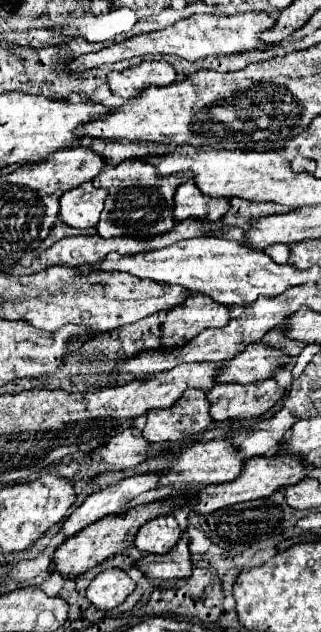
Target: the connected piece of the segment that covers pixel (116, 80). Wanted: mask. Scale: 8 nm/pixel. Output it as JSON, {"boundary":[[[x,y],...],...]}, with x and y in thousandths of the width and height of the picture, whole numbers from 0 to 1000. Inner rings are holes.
{"boundary":[[[442,97],[424,106],[336,119],[349,147],[386,157],[417,153],[461,134],[523,134],[542,128],[555,128],[555,116],[523,97]]]}

